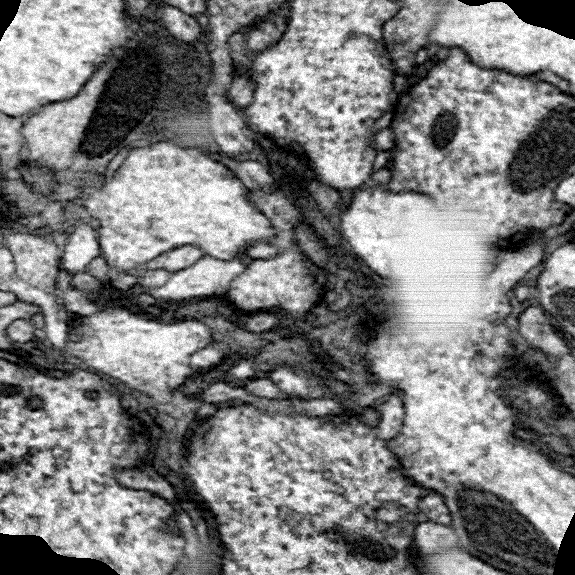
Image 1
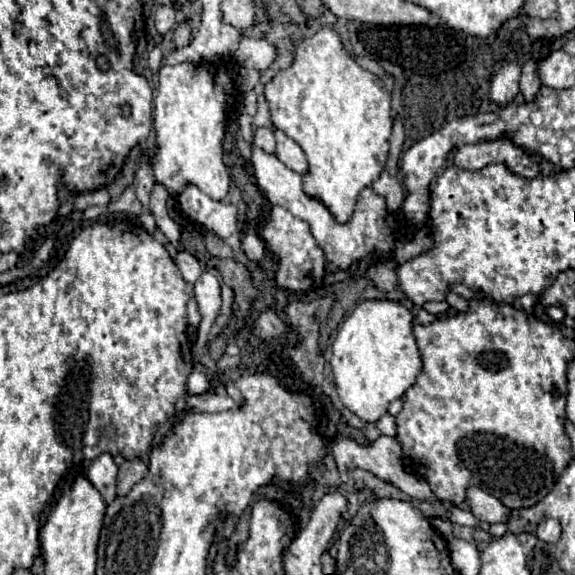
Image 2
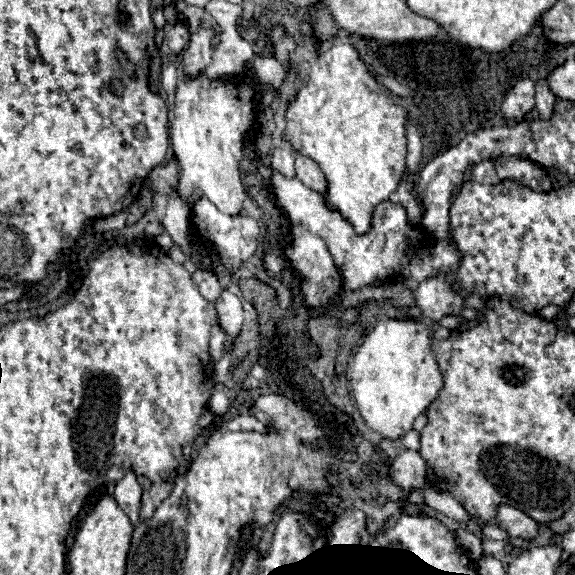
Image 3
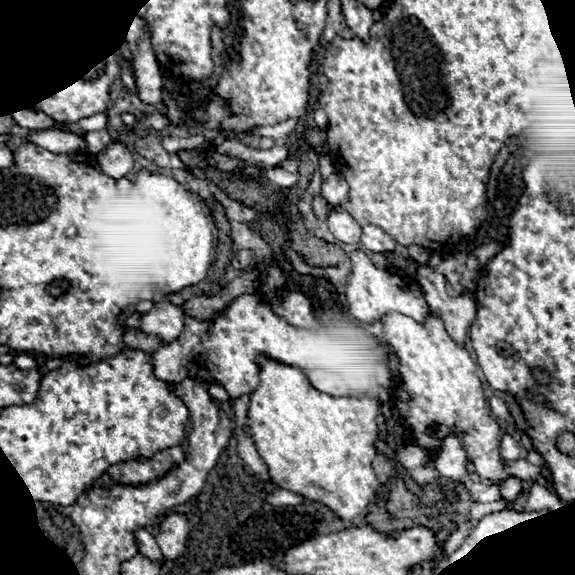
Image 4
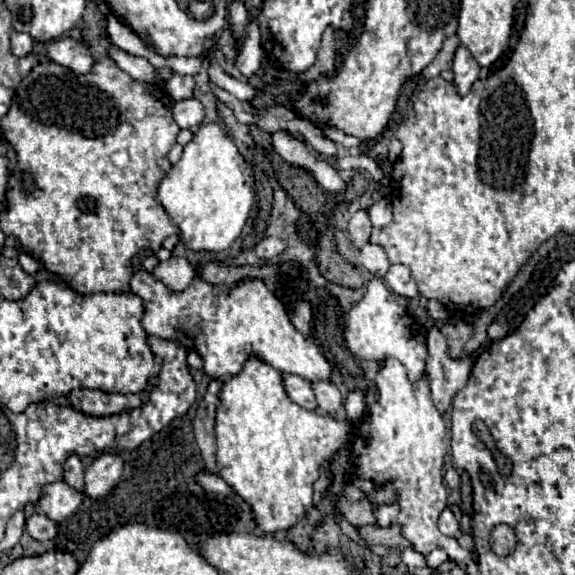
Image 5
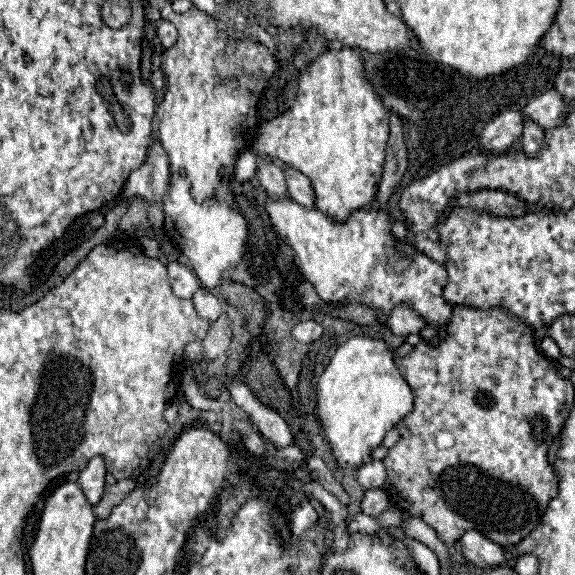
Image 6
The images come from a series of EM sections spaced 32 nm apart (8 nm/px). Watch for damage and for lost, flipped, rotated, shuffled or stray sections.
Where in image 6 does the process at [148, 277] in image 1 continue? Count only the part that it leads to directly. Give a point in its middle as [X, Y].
[273, 179]

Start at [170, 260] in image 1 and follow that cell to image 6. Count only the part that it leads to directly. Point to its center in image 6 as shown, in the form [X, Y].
[301, 189]

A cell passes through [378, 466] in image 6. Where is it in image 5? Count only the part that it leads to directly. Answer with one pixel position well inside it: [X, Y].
[187, 113]

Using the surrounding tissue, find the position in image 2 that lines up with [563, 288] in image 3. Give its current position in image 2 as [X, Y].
[543, 276]

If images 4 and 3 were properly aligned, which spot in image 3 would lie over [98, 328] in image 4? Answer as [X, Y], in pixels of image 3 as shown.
[496, 322]

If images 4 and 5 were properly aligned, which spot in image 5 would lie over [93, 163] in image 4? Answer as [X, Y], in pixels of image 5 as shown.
[166, 103]

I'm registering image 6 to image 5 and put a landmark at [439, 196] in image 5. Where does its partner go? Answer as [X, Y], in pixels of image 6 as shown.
[133, 360]

